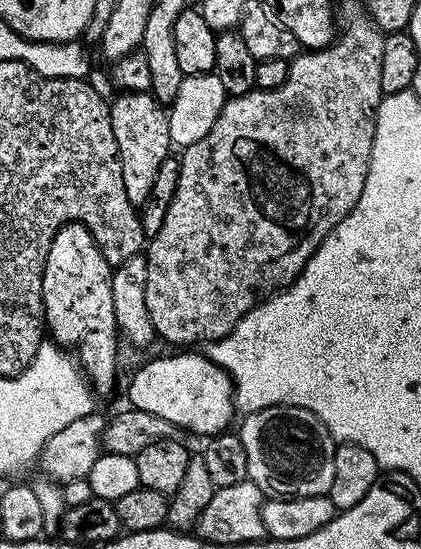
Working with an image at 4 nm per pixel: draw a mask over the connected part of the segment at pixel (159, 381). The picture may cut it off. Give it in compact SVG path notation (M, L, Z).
M175 352L172 358L155 358L145 363L132 376L127 398L134 409L153 412L153 416L169 420L180 431L192 430L202 436L220 433L233 415L231 380L203 352Z

